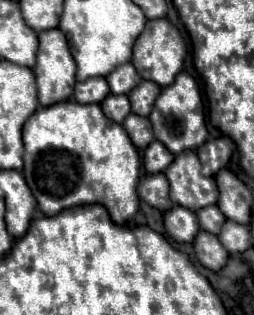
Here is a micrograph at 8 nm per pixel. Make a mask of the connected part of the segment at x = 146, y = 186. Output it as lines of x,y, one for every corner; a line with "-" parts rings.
148,174
138,184
138,194
144,202
148,202
152,208
158,208
160,212
166,212
172,208
172,200
168,196
168,180
164,174

